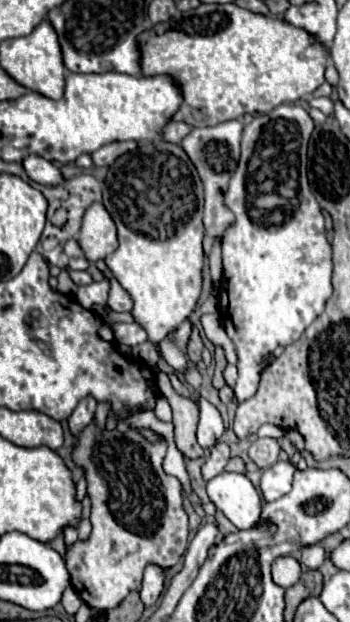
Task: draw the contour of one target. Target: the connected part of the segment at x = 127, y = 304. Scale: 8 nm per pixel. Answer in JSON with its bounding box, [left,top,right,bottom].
[104,270,132,312]

